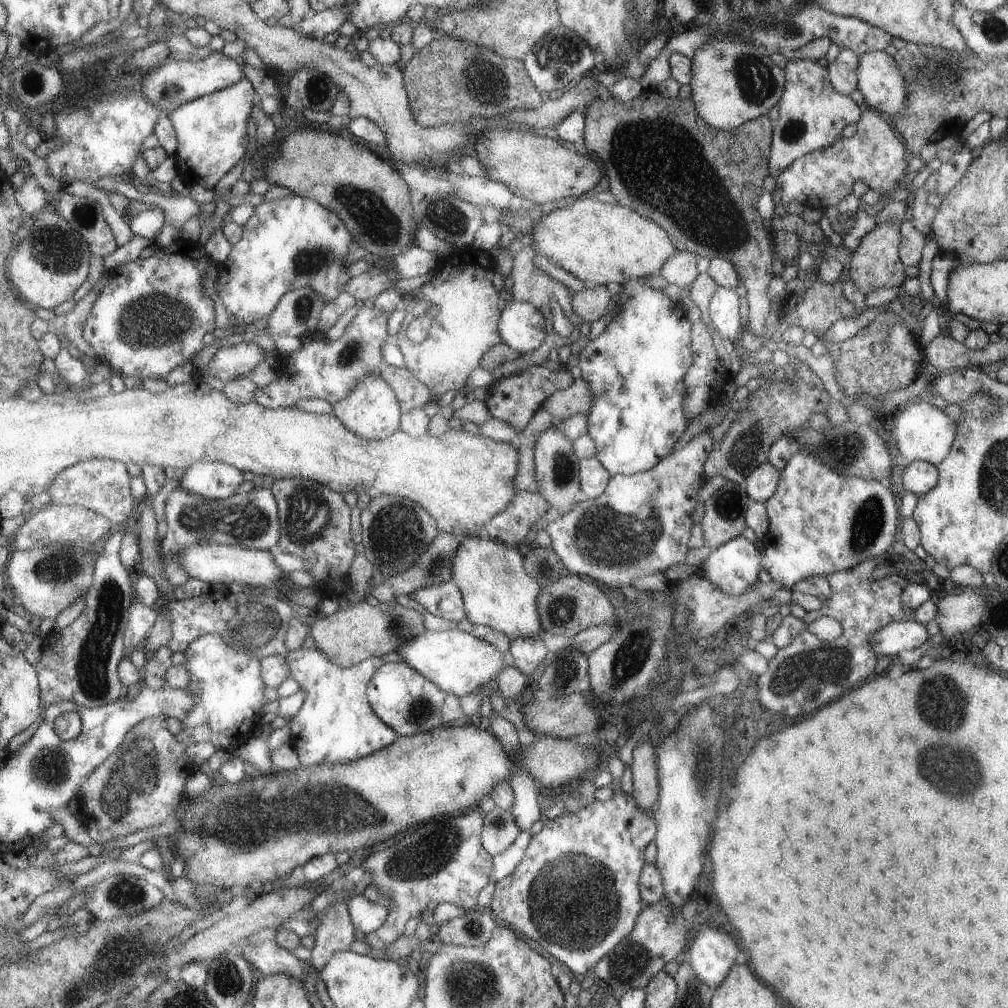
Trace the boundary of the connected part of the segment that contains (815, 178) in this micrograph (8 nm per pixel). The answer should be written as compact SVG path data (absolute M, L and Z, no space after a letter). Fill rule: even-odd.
M863 107L854 123L855 132L852 136L838 137L823 151L814 150L799 156L781 171L771 192L775 204L772 218L787 213L787 206L791 202L826 212L851 193L851 186L857 180L869 186L870 190L881 190L882 196L889 195L898 184L902 184L908 155L889 119L874 109Z

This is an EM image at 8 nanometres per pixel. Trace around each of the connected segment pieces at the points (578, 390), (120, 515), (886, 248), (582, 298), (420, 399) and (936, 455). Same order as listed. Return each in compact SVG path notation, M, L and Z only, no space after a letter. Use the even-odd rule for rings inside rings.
M575 376L572 383L563 390L553 392L541 403L541 408L552 420L563 420L577 414L586 414L593 404L593 392L589 384Z
M105 458L91 459L67 468L53 480L53 486L47 490L51 496L49 504L81 506L109 518L117 527L122 527L131 524L140 500L131 494L130 484L131 474L127 472L127 463Z
M896 218L877 222L877 226L870 230L852 250L849 263L849 282L855 290L863 296L879 288L892 287L900 289L906 277L903 273L904 266L899 262L898 246L900 242L900 222Z
M586 286L582 291L570 294L573 314L583 322L593 322L609 313L613 300L604 287Z
M388 365L380 372L380 375L396 392L403 412L421 408L428 404L427 402L431 402L431 398L433 398L431 389L416 376L413 376L406 366L397 368Z
M926 398L910 401L906 406L897 409L891 436L895 450L904 464L913 460L923 460L932 465L939 464L949 450L955 438L955 422L943 410L931 405Z

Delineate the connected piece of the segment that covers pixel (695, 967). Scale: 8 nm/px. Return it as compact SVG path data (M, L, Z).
M703 924L693 936L691 945L685 948L684 955L681 958L691 966L693 976L703 986L714 989L731 968L737 956L737 946L719 928L709 928Z

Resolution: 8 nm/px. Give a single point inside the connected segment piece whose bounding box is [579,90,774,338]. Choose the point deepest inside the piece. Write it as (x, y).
(701, 185)

